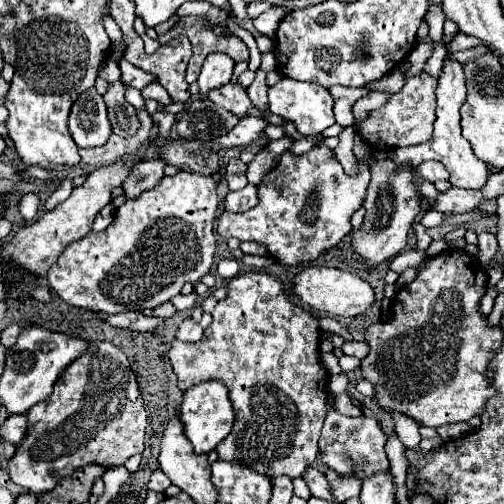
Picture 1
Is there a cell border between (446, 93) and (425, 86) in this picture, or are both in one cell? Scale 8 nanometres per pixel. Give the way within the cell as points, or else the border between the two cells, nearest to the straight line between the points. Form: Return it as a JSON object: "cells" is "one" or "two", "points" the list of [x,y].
{"cells":"two","points":[[390,150],[415,146],[431,140],[434,129],[433,125],[436,119],[435,91],[438,85],[438,78]]}

